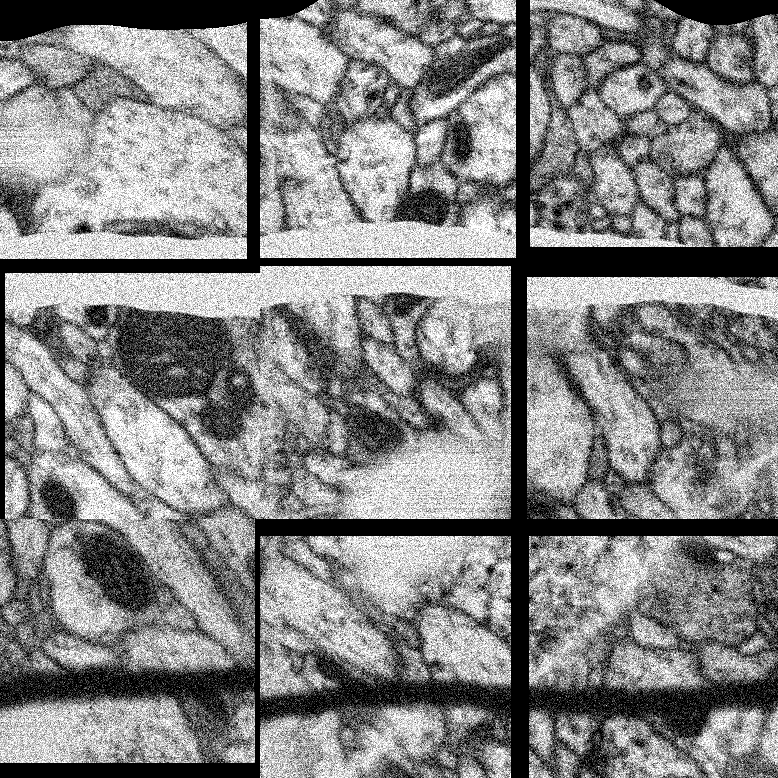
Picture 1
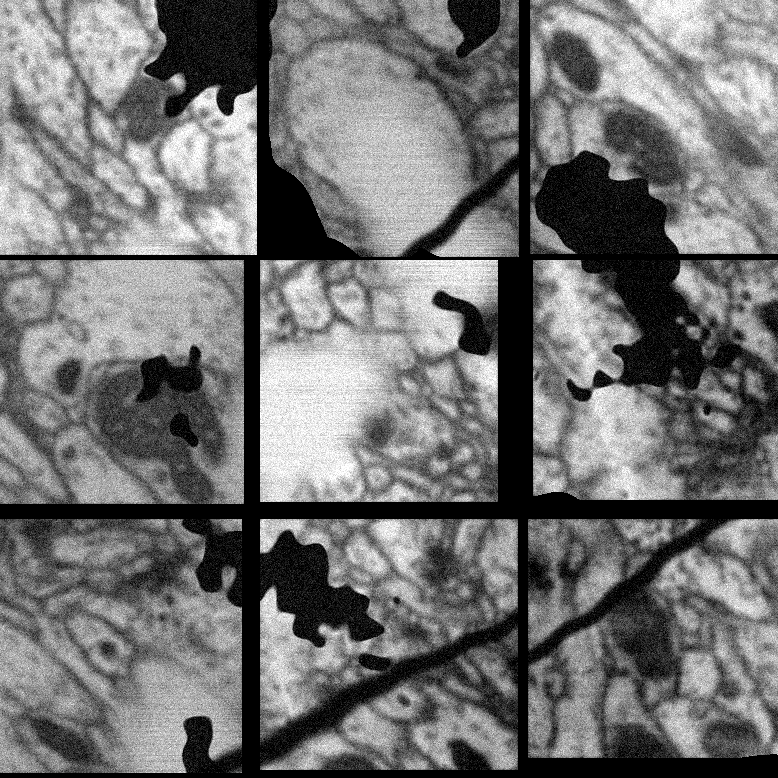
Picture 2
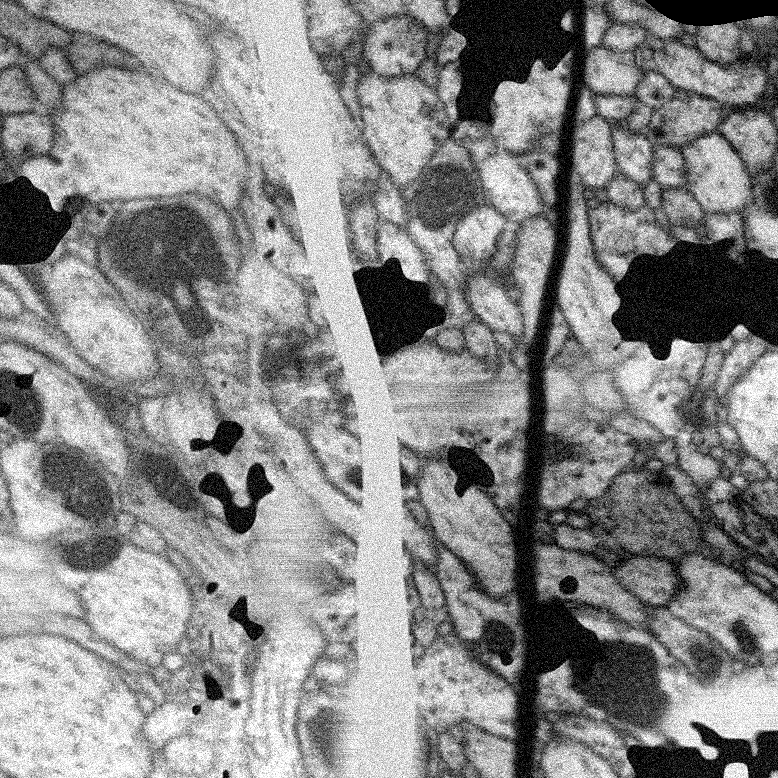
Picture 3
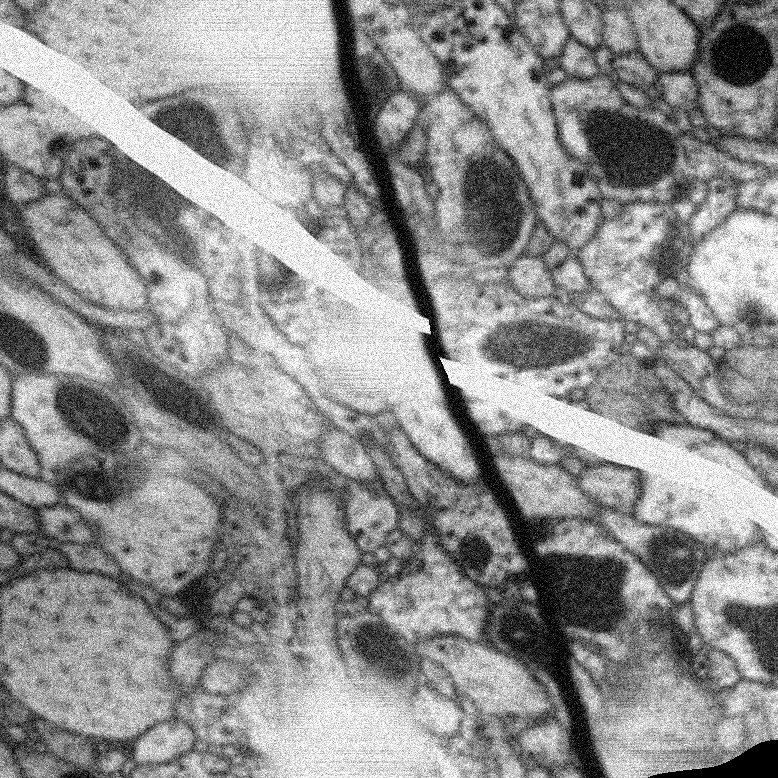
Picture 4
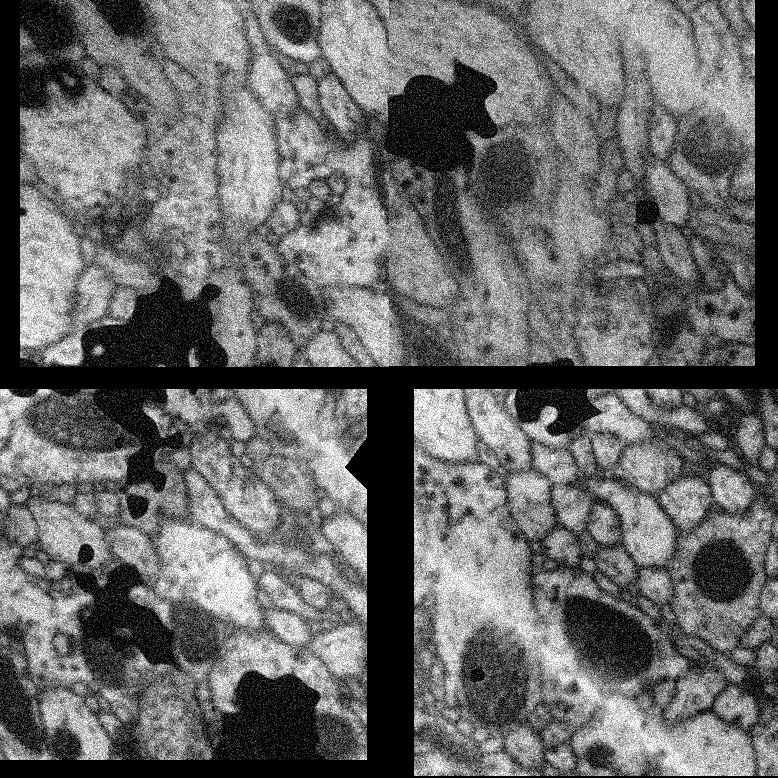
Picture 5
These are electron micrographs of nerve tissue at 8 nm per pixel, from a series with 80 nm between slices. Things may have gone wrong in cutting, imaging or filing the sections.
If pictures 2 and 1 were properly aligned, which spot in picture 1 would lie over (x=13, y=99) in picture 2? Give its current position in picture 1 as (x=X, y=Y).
(x=280, y=209)

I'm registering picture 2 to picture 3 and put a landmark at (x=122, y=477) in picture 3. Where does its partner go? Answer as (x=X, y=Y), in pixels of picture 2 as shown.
(x=685, y=135)

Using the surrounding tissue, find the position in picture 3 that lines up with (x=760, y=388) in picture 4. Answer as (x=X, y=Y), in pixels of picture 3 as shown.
(x=777, y=519)

